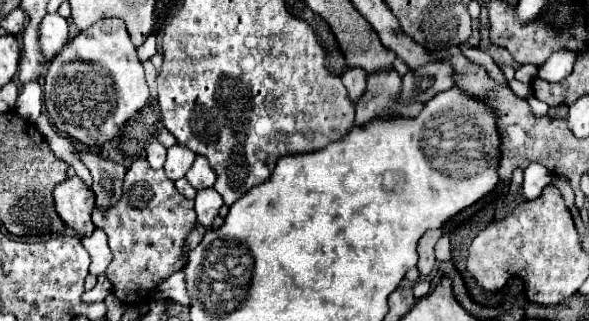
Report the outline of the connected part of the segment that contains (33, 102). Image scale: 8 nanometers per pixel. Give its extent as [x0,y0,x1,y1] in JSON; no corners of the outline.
[16,78,42,122]

